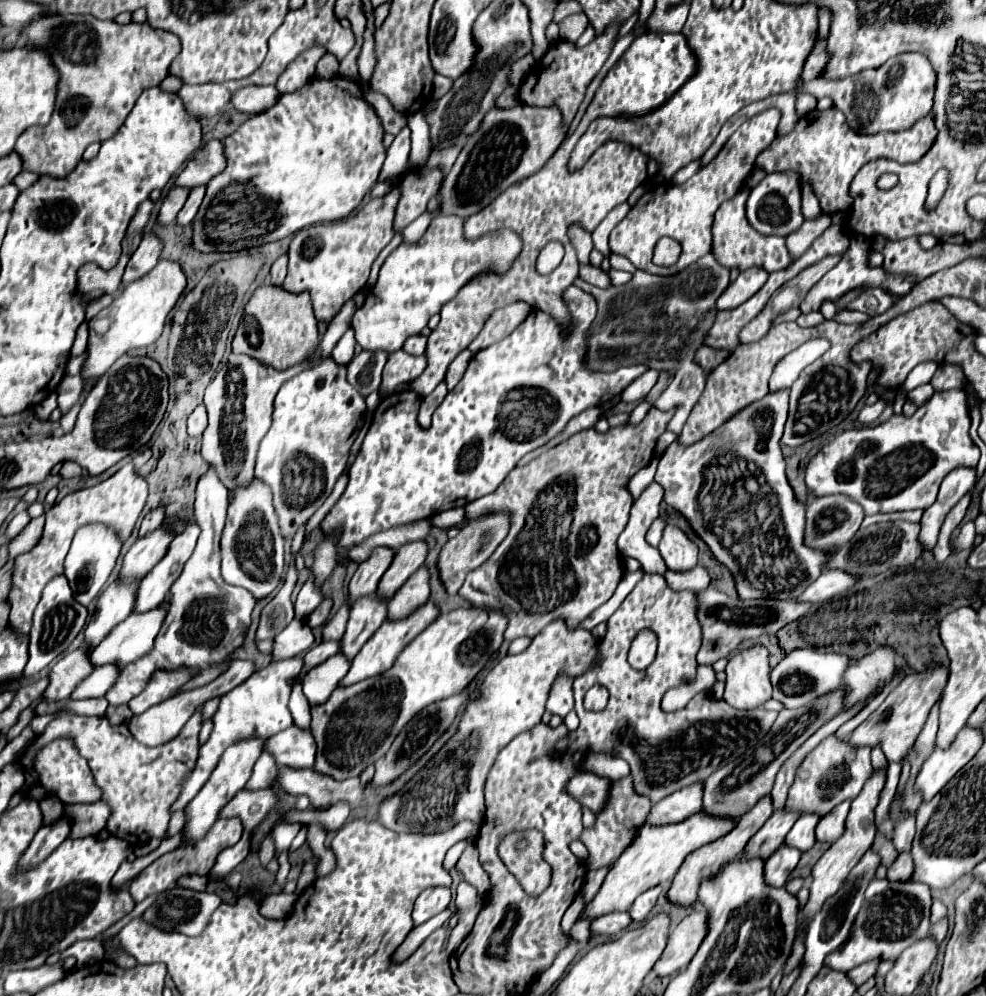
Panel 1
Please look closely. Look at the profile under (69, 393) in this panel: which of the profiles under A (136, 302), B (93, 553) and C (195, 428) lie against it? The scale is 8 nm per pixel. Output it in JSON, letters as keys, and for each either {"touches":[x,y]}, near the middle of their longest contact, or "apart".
{"A":{"touches":[81,379]},"B":"apart","C":"apart"}

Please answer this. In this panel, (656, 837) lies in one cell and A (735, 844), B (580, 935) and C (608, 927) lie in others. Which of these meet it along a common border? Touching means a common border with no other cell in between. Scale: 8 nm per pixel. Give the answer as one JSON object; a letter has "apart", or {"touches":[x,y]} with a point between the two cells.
{"A":{"touches":[698,848]},"B":{"touches":[584,919]},"C":{"touches":[609,912]}}

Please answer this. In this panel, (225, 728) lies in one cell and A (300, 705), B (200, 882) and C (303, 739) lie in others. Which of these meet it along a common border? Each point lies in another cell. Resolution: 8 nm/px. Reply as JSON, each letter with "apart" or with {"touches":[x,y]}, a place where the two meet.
{"A":{"touches":[289,701]},"B":"apart","C":{"touches":[278,732]}}

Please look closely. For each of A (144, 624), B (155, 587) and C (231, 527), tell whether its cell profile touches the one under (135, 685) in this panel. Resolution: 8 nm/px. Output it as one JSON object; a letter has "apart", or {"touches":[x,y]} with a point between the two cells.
{"A":{"touches":[150,648]},"B":{"touches":[189,557]},"C":{"touches":[220,555]}}

